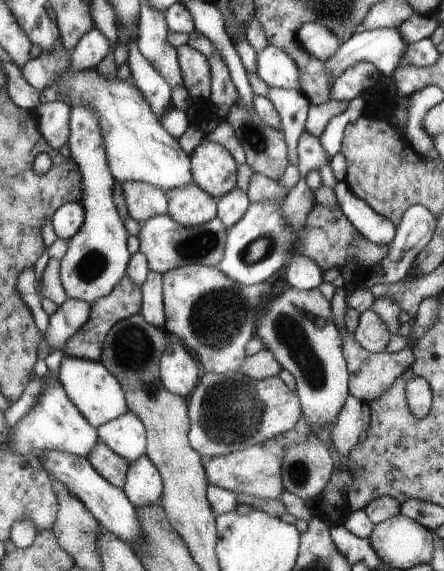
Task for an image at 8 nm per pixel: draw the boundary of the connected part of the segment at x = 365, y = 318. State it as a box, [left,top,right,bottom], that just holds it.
[353,308,391,352]

